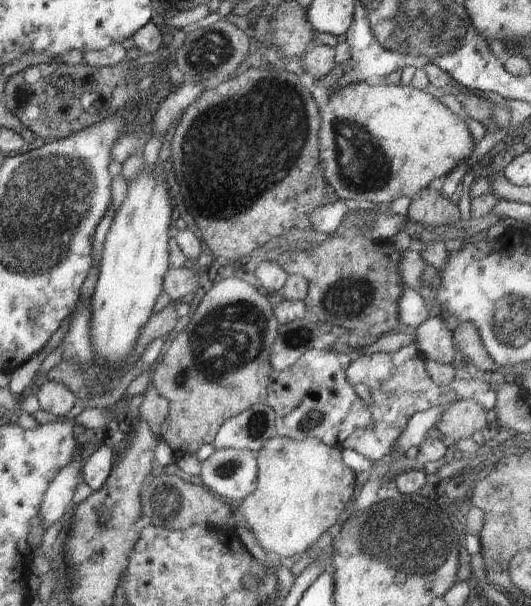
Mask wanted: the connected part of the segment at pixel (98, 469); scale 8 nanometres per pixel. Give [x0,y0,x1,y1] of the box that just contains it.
[85,444,116,492]

